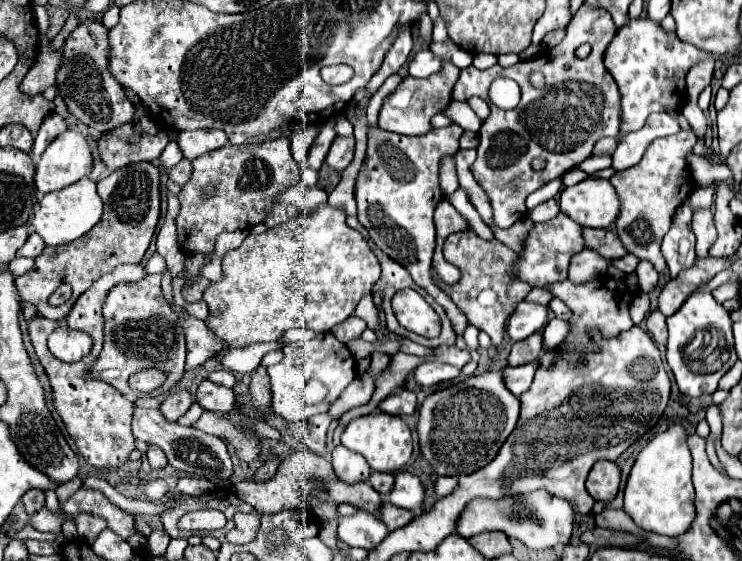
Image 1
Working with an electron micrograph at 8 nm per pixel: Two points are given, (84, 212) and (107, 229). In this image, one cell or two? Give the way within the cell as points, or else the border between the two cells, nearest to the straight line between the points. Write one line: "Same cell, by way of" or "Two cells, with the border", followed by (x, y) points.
Two cells, with the border (62, 245), (72, 243), (87, 235), (92, 228), (96, 227), (96, 224), (100, 223), (103, 202), (100, 196), (98, 196), (97, 183)

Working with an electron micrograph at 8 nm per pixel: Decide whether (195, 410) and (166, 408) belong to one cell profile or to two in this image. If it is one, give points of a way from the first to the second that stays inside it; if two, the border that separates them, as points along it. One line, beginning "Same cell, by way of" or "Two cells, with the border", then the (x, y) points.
Two cells, with the border (178, 421), (190, 409), (190, 406), (195, 401)

